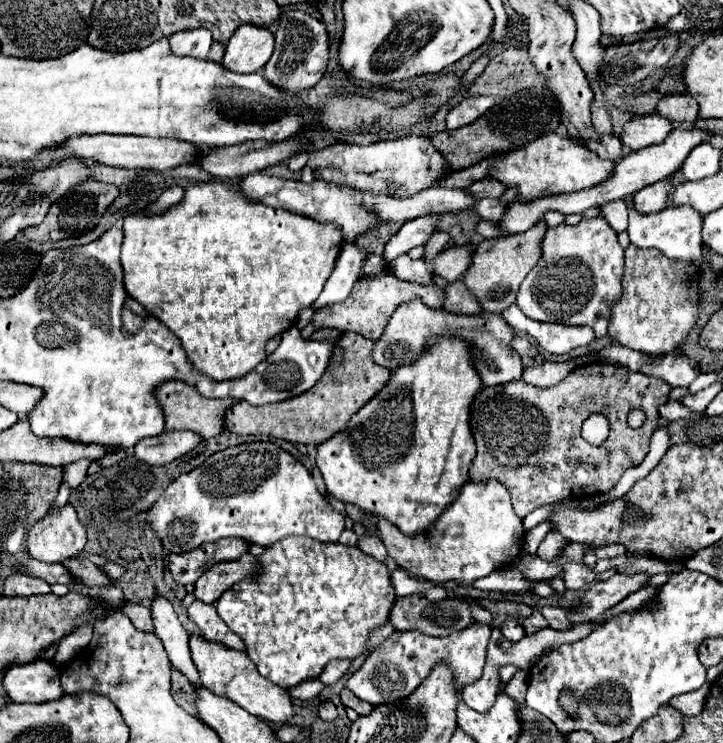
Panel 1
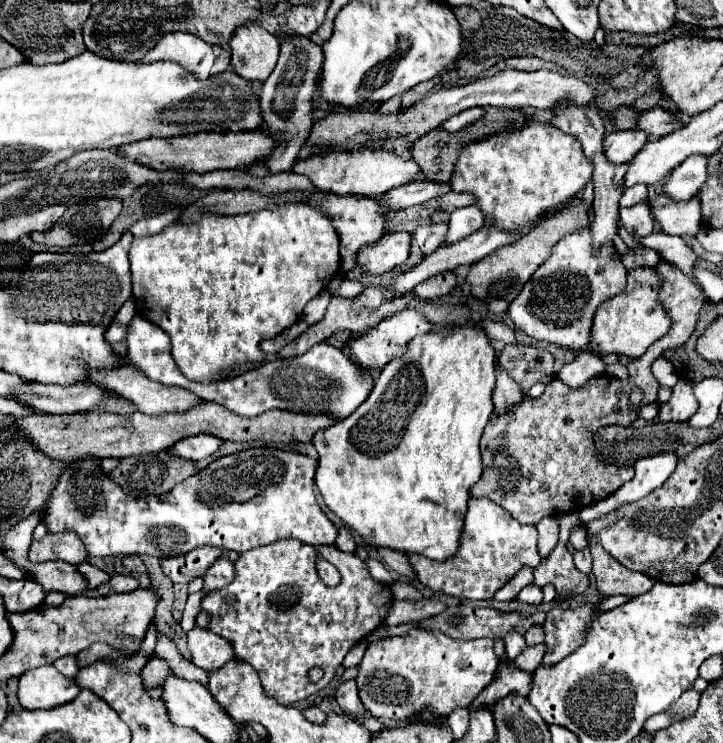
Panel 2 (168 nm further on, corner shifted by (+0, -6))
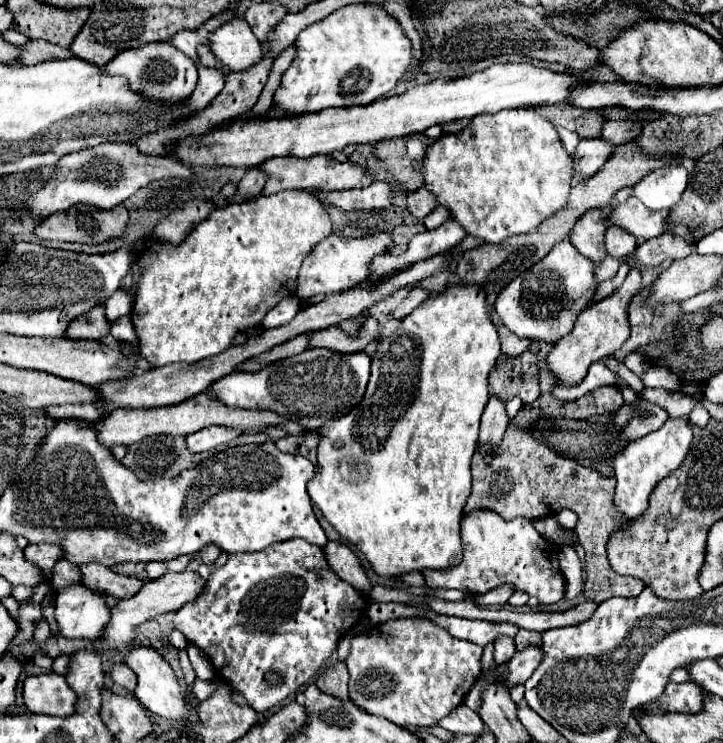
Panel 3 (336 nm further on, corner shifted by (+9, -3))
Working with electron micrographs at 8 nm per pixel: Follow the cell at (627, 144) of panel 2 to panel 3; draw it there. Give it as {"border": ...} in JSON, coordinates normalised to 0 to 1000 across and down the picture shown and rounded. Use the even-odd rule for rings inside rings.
{"border":[[[806,186],[793,207],[795,237],[809,242],[820,237],[851,205],[851,194],[840,194],[834,186]]]}

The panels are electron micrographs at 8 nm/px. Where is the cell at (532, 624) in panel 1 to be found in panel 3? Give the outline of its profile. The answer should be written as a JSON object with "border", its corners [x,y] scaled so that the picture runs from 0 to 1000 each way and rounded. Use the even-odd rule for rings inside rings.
{"border":[[[718,845],[715,856],[712,856],[715,875],[723,875],[726,869],[732,869],[732,867],[746,867],[746,864],[748,864],[748,851],[734,851],[734,848]]]}

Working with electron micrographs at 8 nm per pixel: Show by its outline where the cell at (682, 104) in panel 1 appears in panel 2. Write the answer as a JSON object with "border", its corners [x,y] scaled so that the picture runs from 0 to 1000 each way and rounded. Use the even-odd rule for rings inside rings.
{"border":[[[905,144],[905,147],[896,147],[896,149],[885,152],[880,171],[899,184],[918,184],[918,182],[941,174],[943,168],[924,149],[913,147],[913,144]]]}

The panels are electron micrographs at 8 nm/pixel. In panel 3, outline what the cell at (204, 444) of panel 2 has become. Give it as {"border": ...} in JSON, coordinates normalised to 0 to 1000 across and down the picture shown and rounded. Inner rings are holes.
{"border":[[[289,573],[289,576],[281,576],[270,584],[261,584],[259,587],[259,603],[264,608],[286,608],[286,606],[295,606],[322,590],[328,590],[333,581],[331,579],[322,579],[322,576],[311,576],[311,573]]]}

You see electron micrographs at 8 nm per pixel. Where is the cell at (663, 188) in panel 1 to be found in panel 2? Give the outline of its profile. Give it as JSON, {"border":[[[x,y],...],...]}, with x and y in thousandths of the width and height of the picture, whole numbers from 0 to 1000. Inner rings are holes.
{"border":[[[888,271],[871,281],[860,281],[858,284],[858,297],[863,303],[863,308],[874,316],[882,319],[893,319],[905,311],[905,300],[902,300],[902,289],[896,284],[896,271]]]}

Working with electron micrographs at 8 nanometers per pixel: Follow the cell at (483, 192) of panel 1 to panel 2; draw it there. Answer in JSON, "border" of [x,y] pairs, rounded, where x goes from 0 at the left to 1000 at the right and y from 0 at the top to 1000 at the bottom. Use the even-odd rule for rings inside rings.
{"border":[[[617,260],[611,265],[606,265],[609,271],[609,281],[614,281],[617,287],[625,287],[628,281],[636,281],[642,276],[653,276],[653,262],[642,262],[642,260]]]}

